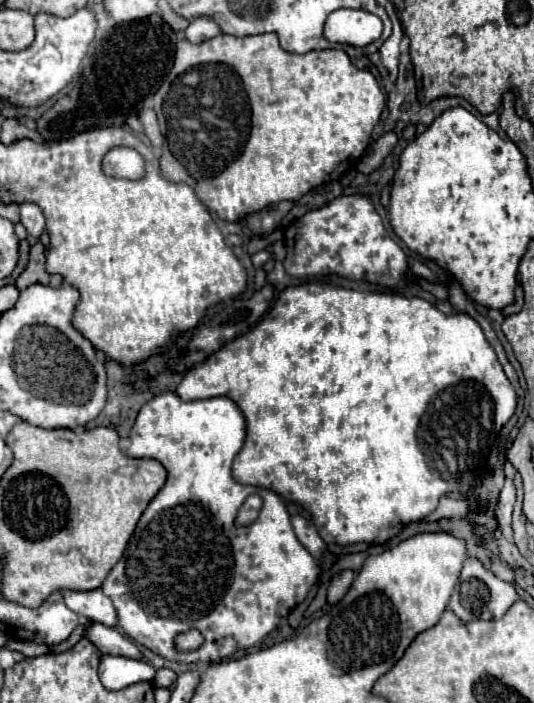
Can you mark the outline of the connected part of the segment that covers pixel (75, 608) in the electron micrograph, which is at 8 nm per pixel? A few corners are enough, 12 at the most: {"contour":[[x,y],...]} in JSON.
{"contour":[[102,588],[62,592],[82,618],[116,626],[116,612]]}

